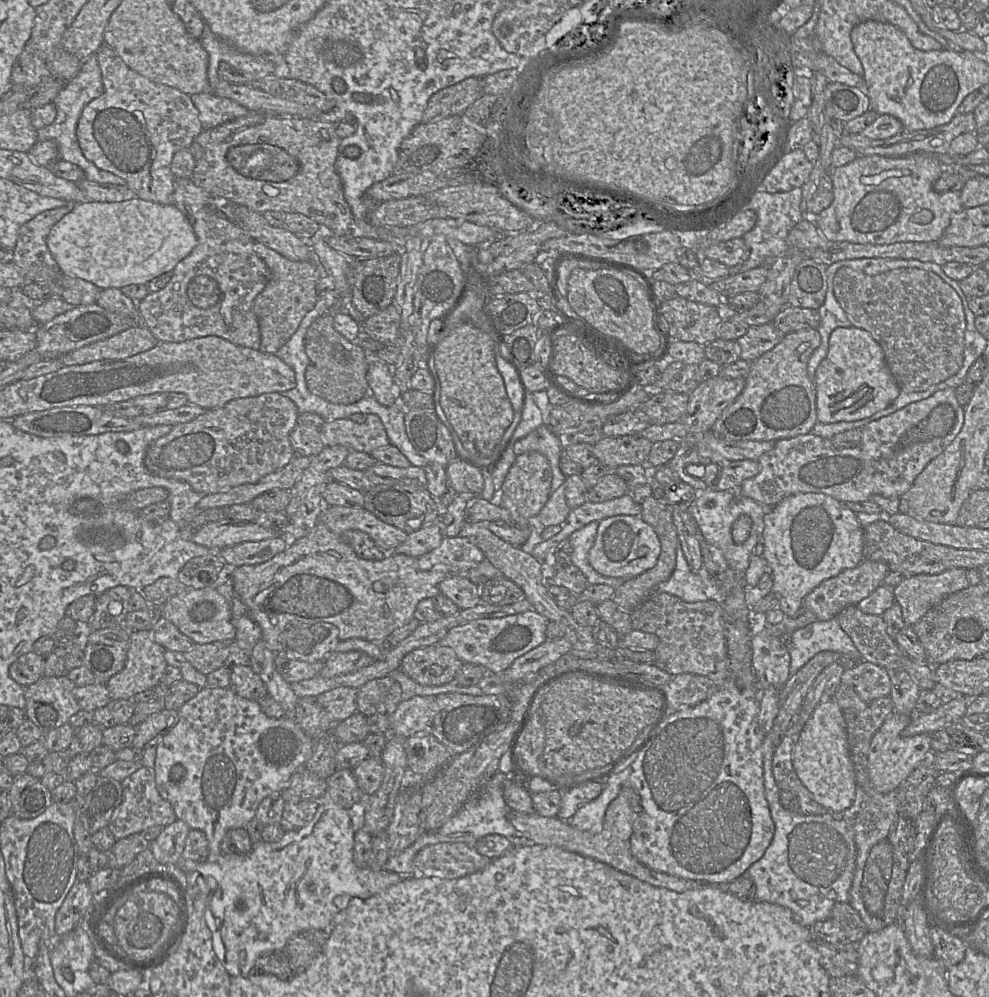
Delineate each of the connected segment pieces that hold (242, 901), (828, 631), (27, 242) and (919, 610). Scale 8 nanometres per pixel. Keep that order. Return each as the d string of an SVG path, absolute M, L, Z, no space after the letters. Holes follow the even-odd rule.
M324 799L319 801L318 808L315 813L314 818L304 827L294 830L286 831L283 837L276 842L265 842L260 841L258 843L252 844L252 849L247 854L221 854L216 861L205 860L189 860L181 858L177 863L177 867L181 869L185 874L197 871L206 879L207 877L212 877L216 881L218 888L212 892L211 896L208 897L206 908L205 908L205 921L209 929L220 928L222 940L225 946L224 962L223 965L231 977L237 976L248 976L253 973L257 959L266 953L273 951L282 951L285 949L288 941L295 934L307 931L307 930L324 930L326 928L331 928L335 920L336 915L344 908L349 905L349 902L353 898L367 899L375 896L385 889L393 886L404 878L417 876L417 875L400 875L398 873L390 872L387 870L374 871L371 868L359 868L354 862L354 835L351 819L348 811L336 803ZM338 897L343 897L342 905L335 902Z
M837 618L815 621L806 627L806 633L792 638L792 675L795 675L813 656L822 651L832 651L845 659L858 660L861 654L851 638L842 630Z
M68 203L40 213L20 227L9 260L24 273L28 282L44 284L58 280L61 270L47 246L47 237L52 227L71 212L75 204Z
M953 568L940 574L918 574L905 577L893 592L895 601L900 605L902 616L907 625L915 625L933 606L945 597L965 589L968 583L967 570Z

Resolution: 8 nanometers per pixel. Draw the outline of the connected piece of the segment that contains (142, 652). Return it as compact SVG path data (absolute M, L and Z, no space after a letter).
M150 630L130 631L126 664L105 684L111 699L133 699L136 694L158 684L167 667L164 653L165 648L153 640Z

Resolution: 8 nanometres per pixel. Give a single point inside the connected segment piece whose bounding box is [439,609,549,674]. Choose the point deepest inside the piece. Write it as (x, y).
(495, 643)

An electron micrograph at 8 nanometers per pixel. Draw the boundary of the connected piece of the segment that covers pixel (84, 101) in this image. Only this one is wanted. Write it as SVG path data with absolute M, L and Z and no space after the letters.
M95 53L82 60L81 68L75 78L65 84L63 89L54 98L53 103L56 107L55 120L48 126L43 127L37 132L38 141L54 140L59 149L59 159L71 162L79 166L85 172L85 179L98 183L110 183L125 186L126 181L105 170L98 168L93 162L89 161L83 154L76 135L79 118L84 107L95 98L99 97L104 91L102 74Z

